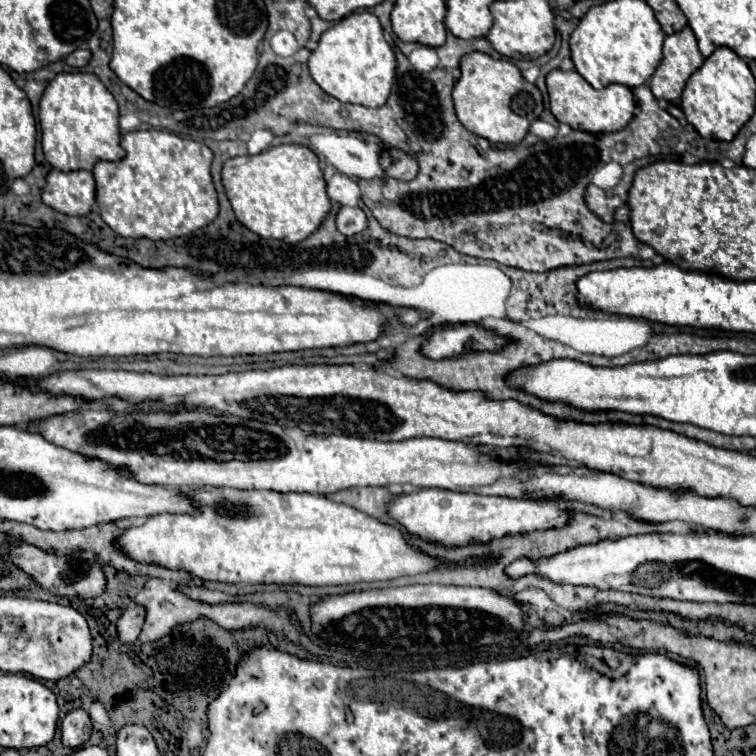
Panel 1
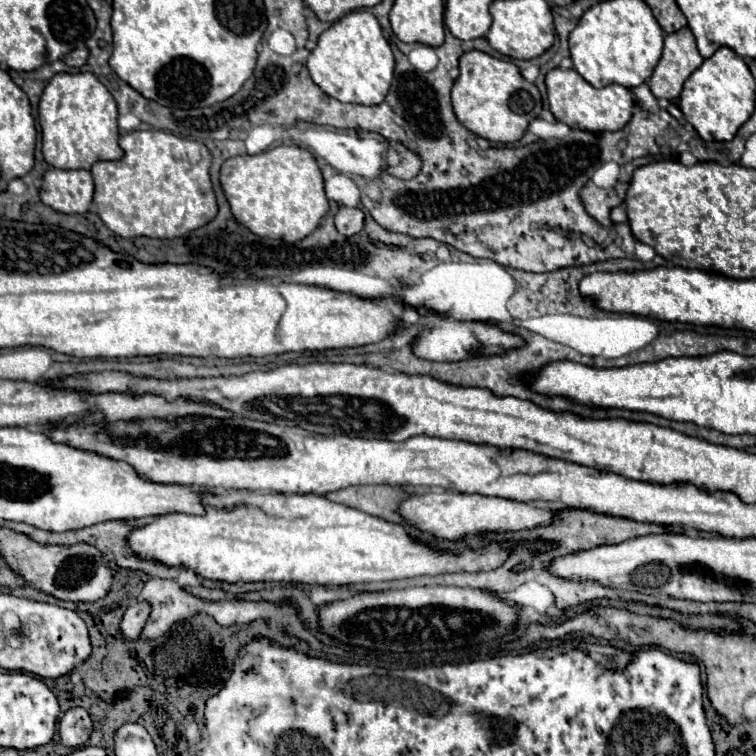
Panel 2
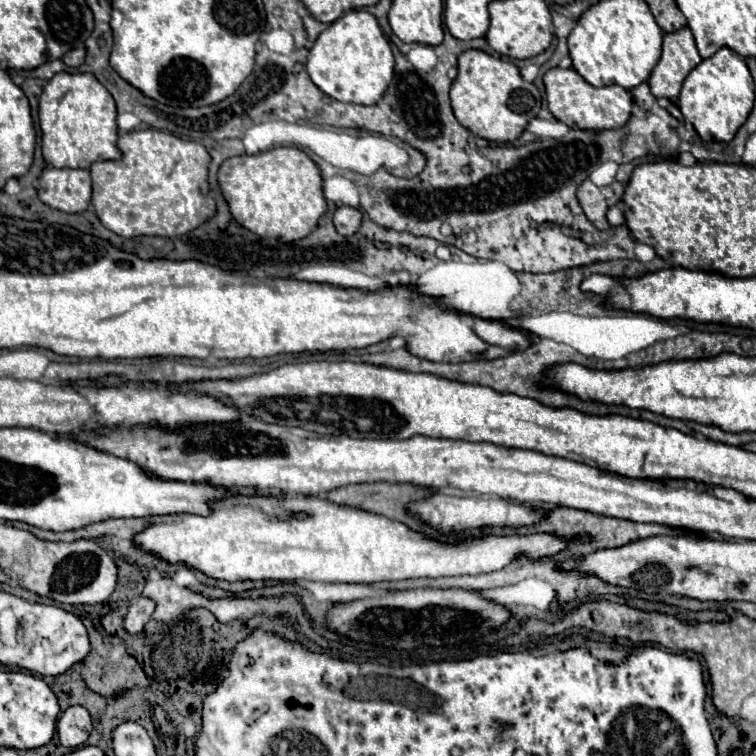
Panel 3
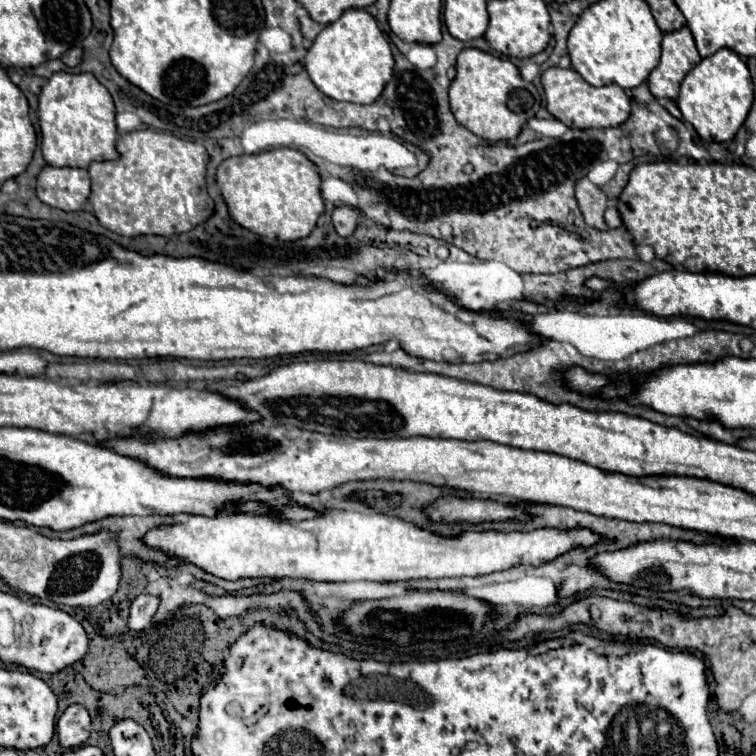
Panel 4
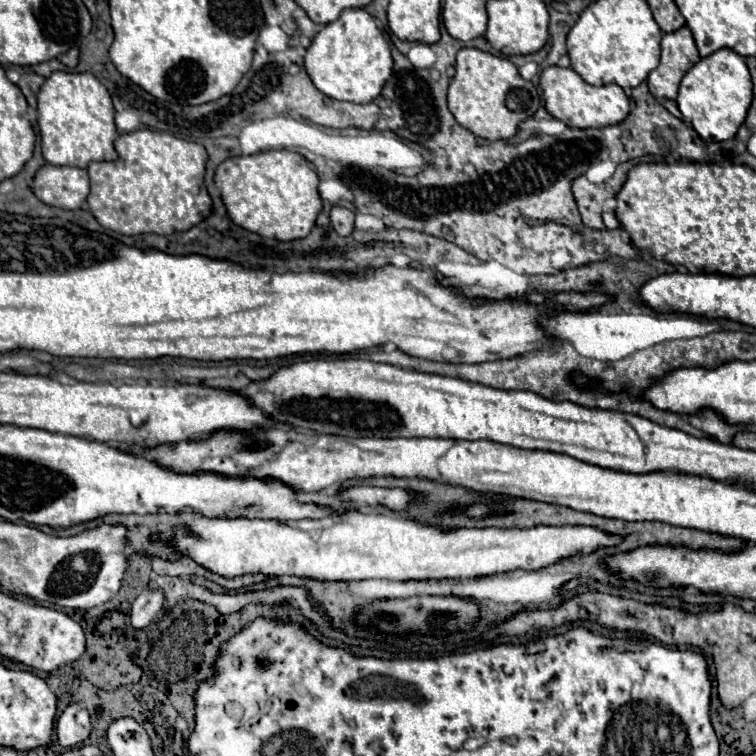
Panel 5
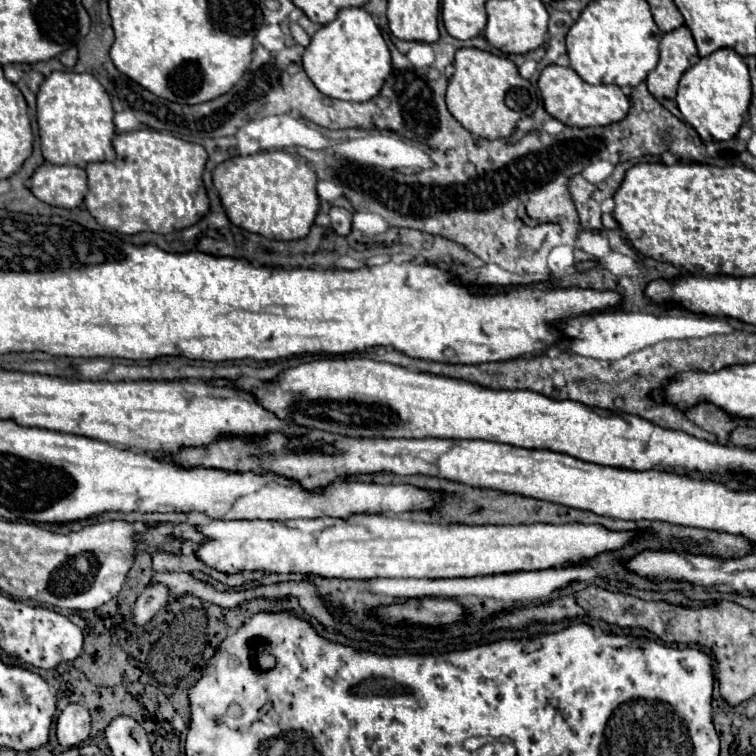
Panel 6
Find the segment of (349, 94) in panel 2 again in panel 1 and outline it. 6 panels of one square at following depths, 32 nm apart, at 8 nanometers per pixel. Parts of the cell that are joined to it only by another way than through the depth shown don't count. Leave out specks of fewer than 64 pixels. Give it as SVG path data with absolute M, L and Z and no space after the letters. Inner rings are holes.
M354 12L326 30L308 60L316 84L340 102L380 108L390 96L396 76L396 56L384 40L382 26L372 12Z

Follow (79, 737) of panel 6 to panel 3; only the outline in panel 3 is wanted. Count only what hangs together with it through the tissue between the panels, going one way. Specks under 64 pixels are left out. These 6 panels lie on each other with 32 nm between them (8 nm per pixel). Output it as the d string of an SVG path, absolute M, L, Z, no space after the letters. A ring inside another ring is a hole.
M70 706L58 720L60 744L68 748L82 746L92 732L92 720L86 708Z

